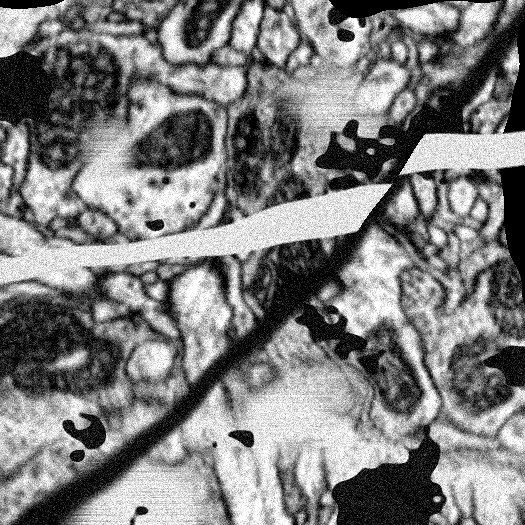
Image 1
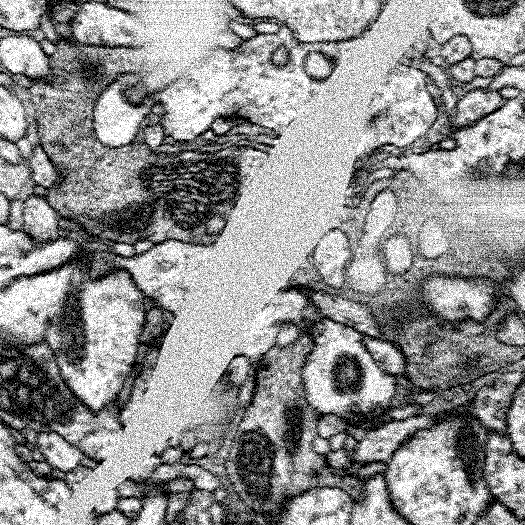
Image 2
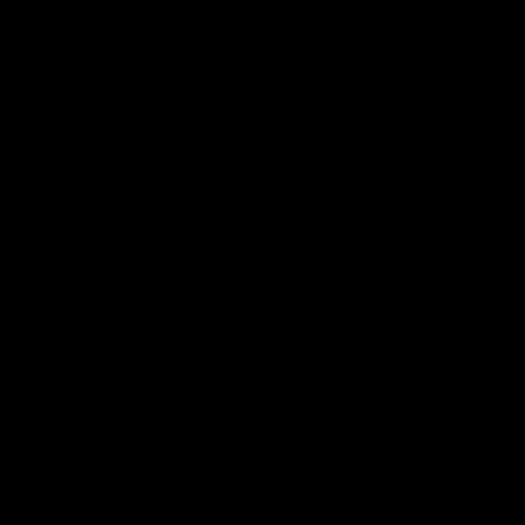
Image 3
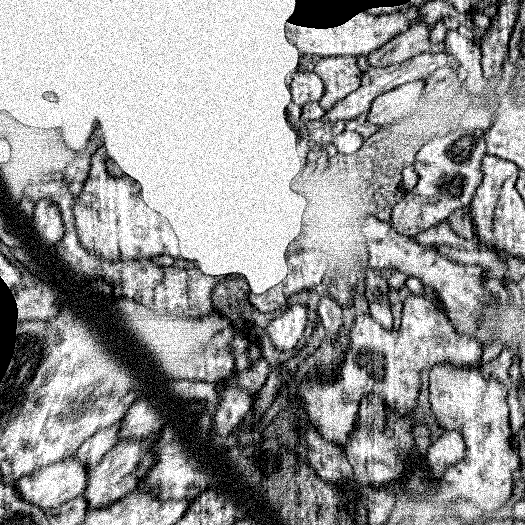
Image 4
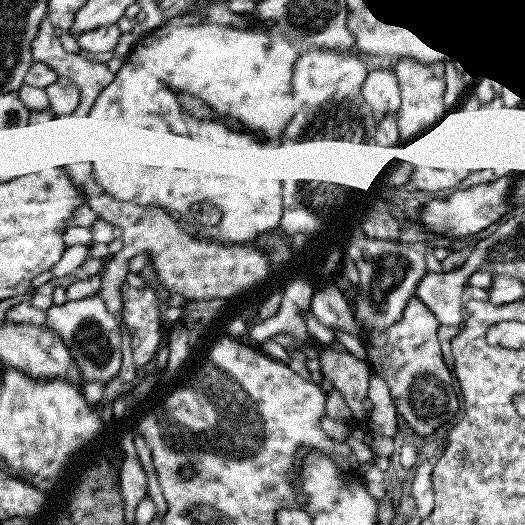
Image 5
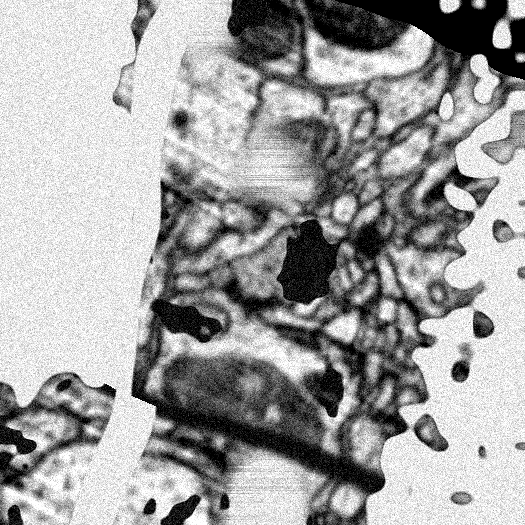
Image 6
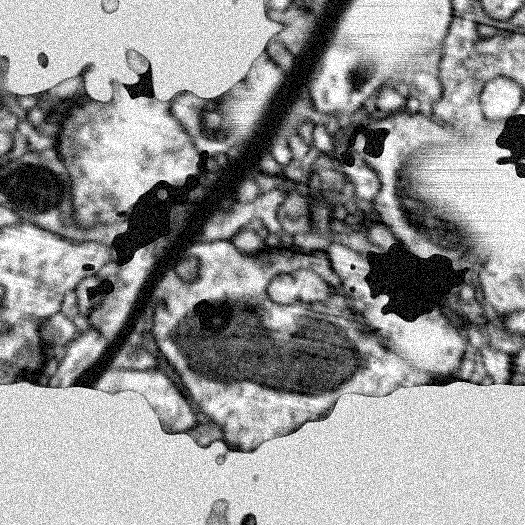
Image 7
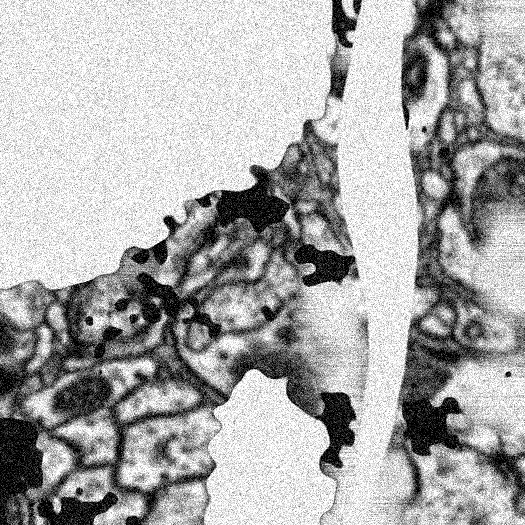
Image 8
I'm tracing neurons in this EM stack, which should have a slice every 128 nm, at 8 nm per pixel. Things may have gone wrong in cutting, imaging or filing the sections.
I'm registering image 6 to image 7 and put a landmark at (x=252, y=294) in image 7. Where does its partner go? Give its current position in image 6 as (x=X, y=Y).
(x=261, y=372)

